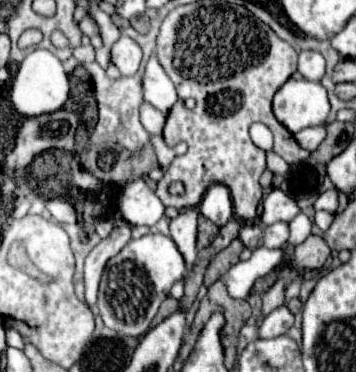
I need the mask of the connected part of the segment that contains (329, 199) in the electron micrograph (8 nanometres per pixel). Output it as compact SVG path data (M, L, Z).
M336 189L324 191L324 193L316 199L314 209L324 209L324 211L330 211L330 213L336 213L336 209L338 209L338 191L336 191Z

